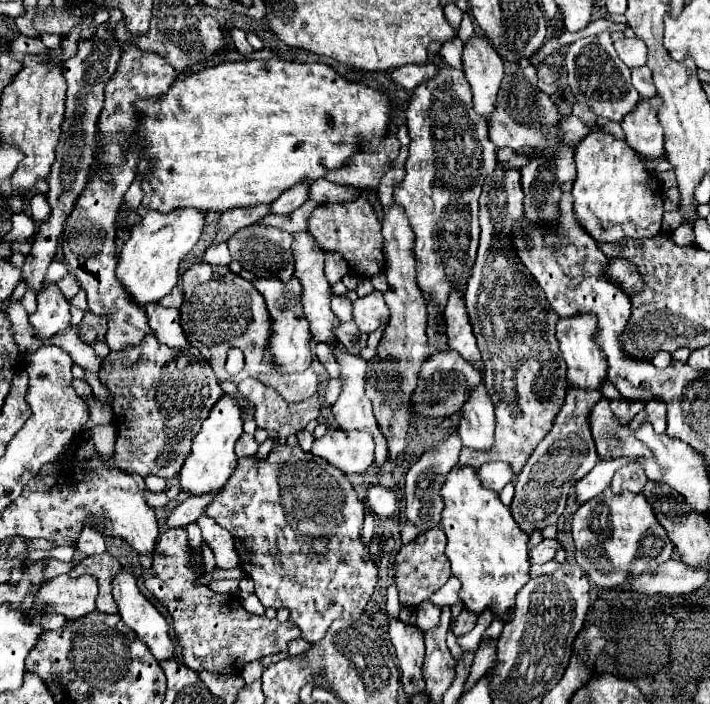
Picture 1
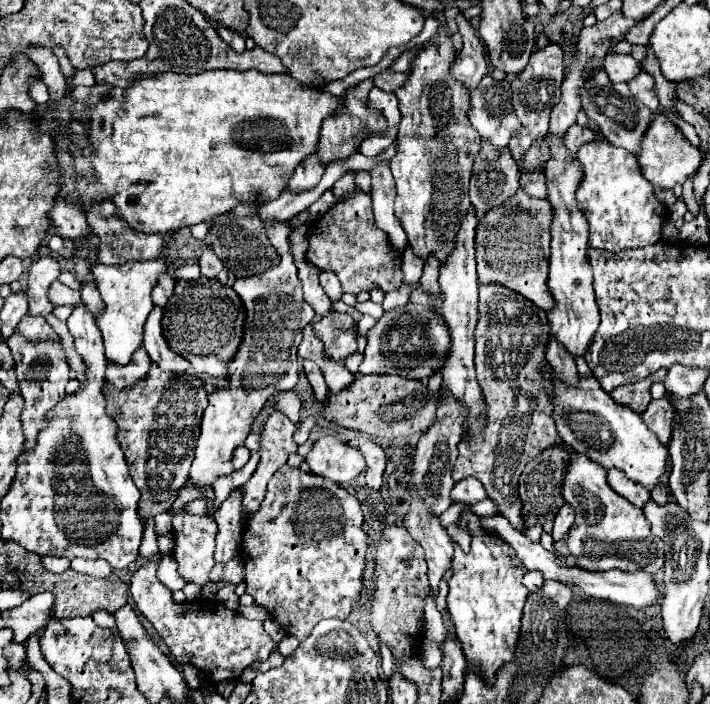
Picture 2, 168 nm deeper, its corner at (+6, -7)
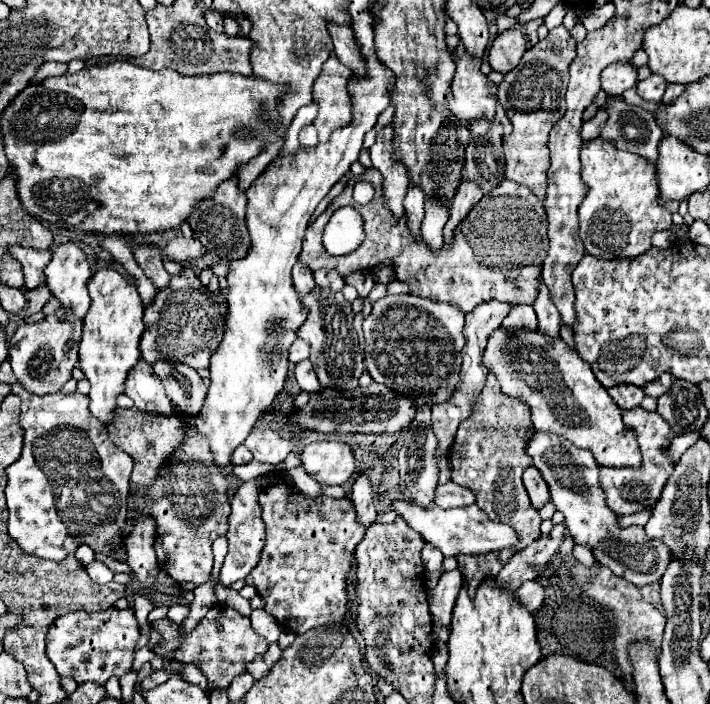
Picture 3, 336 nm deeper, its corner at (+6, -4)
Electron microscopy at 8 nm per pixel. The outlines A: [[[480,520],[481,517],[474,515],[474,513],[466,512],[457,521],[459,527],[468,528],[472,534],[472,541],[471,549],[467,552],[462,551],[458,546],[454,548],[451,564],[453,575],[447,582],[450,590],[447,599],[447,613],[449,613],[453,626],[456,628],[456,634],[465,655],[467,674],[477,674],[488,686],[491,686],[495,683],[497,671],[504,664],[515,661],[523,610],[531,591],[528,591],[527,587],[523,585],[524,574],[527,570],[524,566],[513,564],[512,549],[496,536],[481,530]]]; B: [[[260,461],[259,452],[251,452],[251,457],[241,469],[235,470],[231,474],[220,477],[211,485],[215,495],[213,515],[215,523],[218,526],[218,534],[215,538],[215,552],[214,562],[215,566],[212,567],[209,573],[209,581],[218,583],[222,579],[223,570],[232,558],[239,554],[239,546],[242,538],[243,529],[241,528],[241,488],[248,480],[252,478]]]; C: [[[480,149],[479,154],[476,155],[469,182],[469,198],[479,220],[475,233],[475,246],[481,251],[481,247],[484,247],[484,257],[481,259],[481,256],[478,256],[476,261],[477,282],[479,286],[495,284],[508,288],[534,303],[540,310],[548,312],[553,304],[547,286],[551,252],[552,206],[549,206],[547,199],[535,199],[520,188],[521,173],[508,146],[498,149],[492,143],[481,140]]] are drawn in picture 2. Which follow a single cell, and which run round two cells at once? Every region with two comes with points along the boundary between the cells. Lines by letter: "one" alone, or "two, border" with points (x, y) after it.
A: one
B: two, border (240, 489), (236, 488), (216, 507)
C: two, border (519, 188), (501, 204), (488, 208), (479, 220)

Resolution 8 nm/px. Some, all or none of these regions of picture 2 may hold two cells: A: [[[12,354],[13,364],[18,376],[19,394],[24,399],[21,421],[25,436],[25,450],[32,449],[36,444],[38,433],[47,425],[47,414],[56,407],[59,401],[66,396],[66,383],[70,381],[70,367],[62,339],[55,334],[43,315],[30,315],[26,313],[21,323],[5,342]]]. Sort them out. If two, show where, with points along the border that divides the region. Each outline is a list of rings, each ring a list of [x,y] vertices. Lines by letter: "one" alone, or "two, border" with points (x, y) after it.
A: two, border (15, 332), (23, 333), (29, 339), (41, 339), (55, 335)

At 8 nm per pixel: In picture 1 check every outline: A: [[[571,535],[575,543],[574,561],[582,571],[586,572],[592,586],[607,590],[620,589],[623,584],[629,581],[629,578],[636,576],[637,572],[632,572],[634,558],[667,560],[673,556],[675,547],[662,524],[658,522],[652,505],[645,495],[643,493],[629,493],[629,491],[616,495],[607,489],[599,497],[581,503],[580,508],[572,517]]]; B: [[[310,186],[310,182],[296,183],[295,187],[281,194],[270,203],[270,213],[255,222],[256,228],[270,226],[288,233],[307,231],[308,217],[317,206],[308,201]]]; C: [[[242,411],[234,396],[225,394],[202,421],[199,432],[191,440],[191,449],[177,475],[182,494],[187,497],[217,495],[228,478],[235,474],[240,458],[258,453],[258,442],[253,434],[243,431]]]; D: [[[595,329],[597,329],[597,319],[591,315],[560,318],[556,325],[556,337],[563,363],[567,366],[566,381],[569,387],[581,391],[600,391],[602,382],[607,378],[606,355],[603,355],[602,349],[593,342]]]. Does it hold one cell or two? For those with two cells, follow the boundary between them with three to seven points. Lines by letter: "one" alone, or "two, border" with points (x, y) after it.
A: one
B: two, border (307, 201), (304, 201), (285, 214), (270, 213)
C: two, border (243, 431), (234, 443), (234, 452), (239, 458)
D: one

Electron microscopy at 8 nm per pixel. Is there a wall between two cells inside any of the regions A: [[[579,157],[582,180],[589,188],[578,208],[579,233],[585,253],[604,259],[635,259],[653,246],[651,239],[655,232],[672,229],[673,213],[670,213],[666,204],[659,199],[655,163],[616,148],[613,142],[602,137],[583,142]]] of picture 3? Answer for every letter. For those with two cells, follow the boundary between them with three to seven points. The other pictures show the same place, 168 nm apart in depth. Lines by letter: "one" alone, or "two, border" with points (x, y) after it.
A: one

